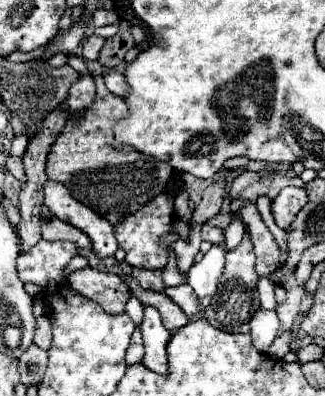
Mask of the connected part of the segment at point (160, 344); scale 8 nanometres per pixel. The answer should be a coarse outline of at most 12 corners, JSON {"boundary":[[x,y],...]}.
{"boundary":[[144,306],[140,330],[146,348],[142,364],[158,374],[168,370],[160,312]]}

